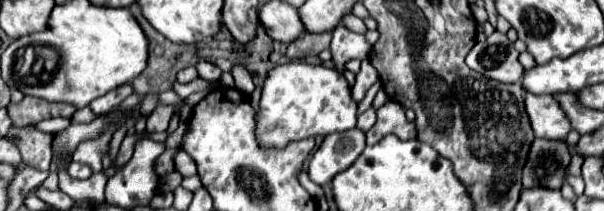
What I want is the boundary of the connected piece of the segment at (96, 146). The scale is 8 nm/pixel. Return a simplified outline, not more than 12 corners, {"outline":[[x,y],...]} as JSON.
{"outline":[[109,134],[81,142],[73,160],[101,172],[101,160],[109,154]]}

